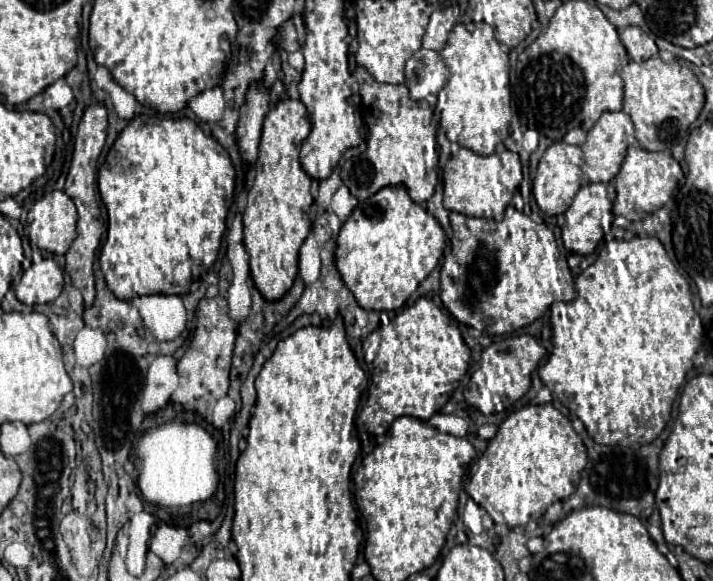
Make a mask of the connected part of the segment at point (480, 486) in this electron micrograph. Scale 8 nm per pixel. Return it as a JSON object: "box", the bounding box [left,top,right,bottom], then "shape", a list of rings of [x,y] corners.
{"box":[467,386,587,528],"shape":[[[543,386],[537,392],[537,404],[543,406],[527,406],[517,412],[513,412],[497,430],[497,436],[489,440],[487,450],[477,462],[477,472],[470,478],[467,484],[467,494],[483,506],[483,500],[489,502],[497,512],[503,514],[505,524],[509,528],[525,526],[531,518],[541,518],[545,510],[555,500],[565,500],[577,490],[581,472],[587,464],[587,448],[583,446],[583,440],[573,430],[569,418],[565,418],[551,402],[551,392]]]}

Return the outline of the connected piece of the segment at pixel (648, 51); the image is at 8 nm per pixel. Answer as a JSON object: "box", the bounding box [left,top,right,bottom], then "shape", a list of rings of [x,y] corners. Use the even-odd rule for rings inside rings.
{"box":[619,26,659,62],"shape":[[[627,26],[619,30],[619,38],[633,62],[643,62],[659,52],[655,42],[637,26]]]}

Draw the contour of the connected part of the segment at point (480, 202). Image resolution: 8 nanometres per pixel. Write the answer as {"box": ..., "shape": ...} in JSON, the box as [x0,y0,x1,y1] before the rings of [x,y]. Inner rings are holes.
{"box":[443,148,521,220],"shape":[[[461,148],[457,156],[453,156],[447,162],[443,172],[443,186],[445,186],[443,204],[447,210],[465,216],[501,220],[519,184],[521,184],[521,162],[515,152],[505,150],[501,156],[499,154],[479,156],[467,148]]]}

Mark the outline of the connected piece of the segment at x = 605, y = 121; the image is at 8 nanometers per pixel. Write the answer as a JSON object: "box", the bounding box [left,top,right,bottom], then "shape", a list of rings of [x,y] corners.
{"box":[581,112,637,182],"shape":[[[605,112],[595,122],[595,126],[589,130],[587,142],[581,146],[583,158],[585,158],[585,164],[583,164],[585,178],[589,182],[611,182],[619,172],[619,166],[625,158],[627,148],[635,146],[635,144],[637,144],[637,140],[635,140],[631,118],[625,112]]]}

